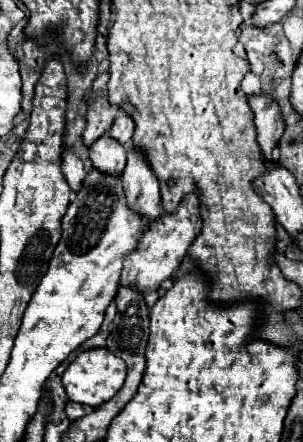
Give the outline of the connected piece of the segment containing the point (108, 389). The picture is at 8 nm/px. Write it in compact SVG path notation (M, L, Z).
M107 349L81 351L63 373L63 387L65 387L65 393L69 397L69 401L65 405L65 413L67 413L69 421L77 421L77 419L85 417L87 413L91 413L93 411L91 407L97 407L97 405L109 401L121 389L123 381L125 381L125 361L123 359L115 357Z

